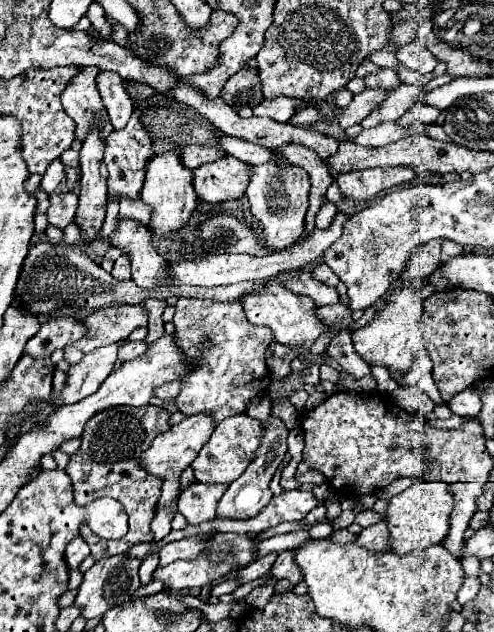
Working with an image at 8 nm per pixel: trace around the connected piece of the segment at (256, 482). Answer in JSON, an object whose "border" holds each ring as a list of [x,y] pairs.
{"border":[[[271,417],[271,421],[265,423],[263,441],[261,441],[259,453],[255,453],[255,461],[251,461],[251,465],[245,469],[245,473],[235,483],[229,485],[229,489],[225,491],[225,495],[221,497],[221,501],[217,505],[215,519],[251,519],[261,513],[261,509],[273,497],[273,493],[269,489],[269,481],[275,475],[279,463],[283,461],[283,455],[287,453],[287,435],[289,435],[289,431],[281,419]]]}

